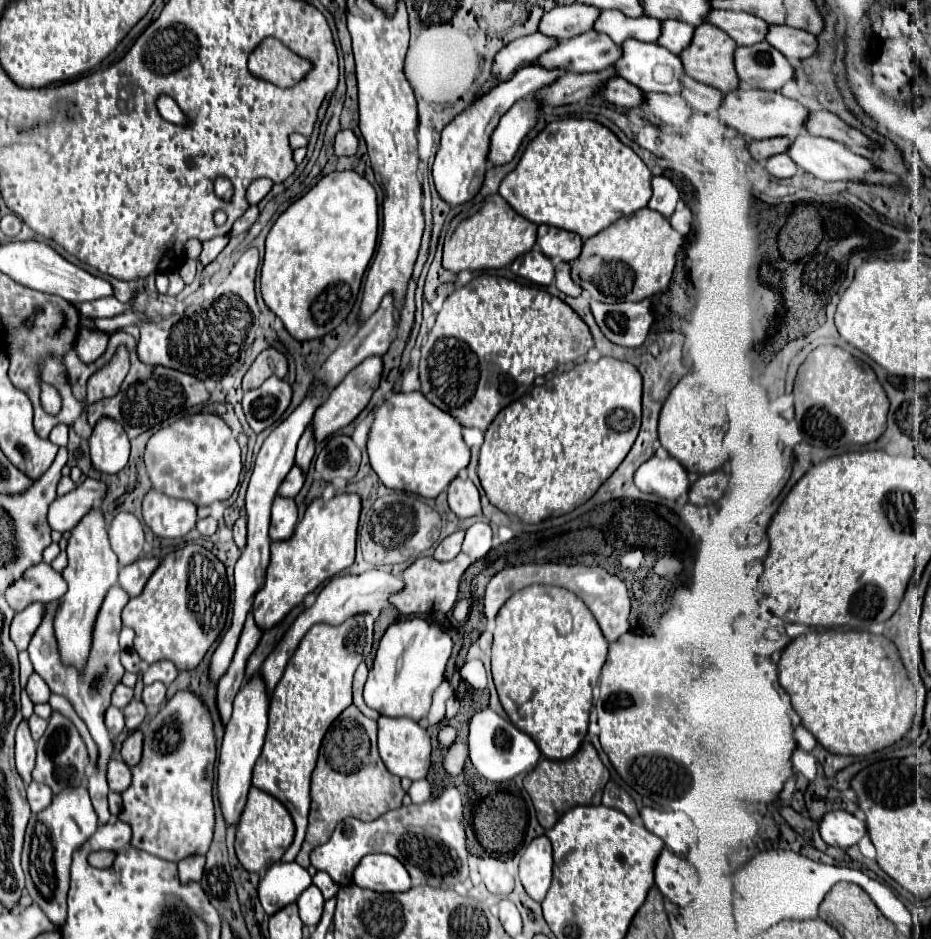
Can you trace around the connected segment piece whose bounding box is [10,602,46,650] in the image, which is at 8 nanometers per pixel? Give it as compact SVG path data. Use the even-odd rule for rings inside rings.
M28 604L22 612L18 612L12 620L12 626L10 626L10 636L12 640L16 642L18 650L26 650L28 644L30 644L30 638L34 636L36 628L40 626L42 618L44 618L44 612L46 612L46 604Z

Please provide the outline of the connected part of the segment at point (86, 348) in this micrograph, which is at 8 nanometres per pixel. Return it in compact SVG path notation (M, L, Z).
M92 330L92 332L80 332L76 338L76 352L78 358L82 362L94 362L96 358L100 358L106 350L108 344L108 334L100 332L100 330Z

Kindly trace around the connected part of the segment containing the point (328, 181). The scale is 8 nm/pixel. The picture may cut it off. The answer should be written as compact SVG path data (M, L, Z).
M354 170L326 174L310 192L286 208L266 238L262 262L262 298L266 306L284 322L284 328L296 340L326 336L340 326L352 310L364 270L374 254L378 238L378 202L372 184Z

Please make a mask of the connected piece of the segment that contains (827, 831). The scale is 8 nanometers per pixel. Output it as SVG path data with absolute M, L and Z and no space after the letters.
M844 810L824 814L820 822L820 836L826 844L838 848L850 848L866 834L866 824Z

